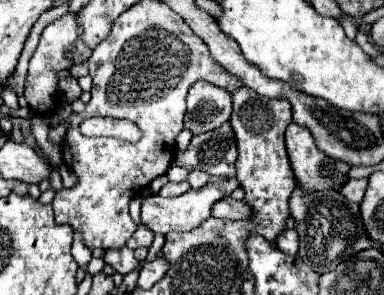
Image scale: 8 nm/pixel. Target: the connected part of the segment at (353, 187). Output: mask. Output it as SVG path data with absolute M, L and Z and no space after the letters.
M361 178L361 180L349 180L343 188L341 188L341 194L351 200L351 202L361 202L363 200L363 194L365 194L365 188L367 188L367 180Z

